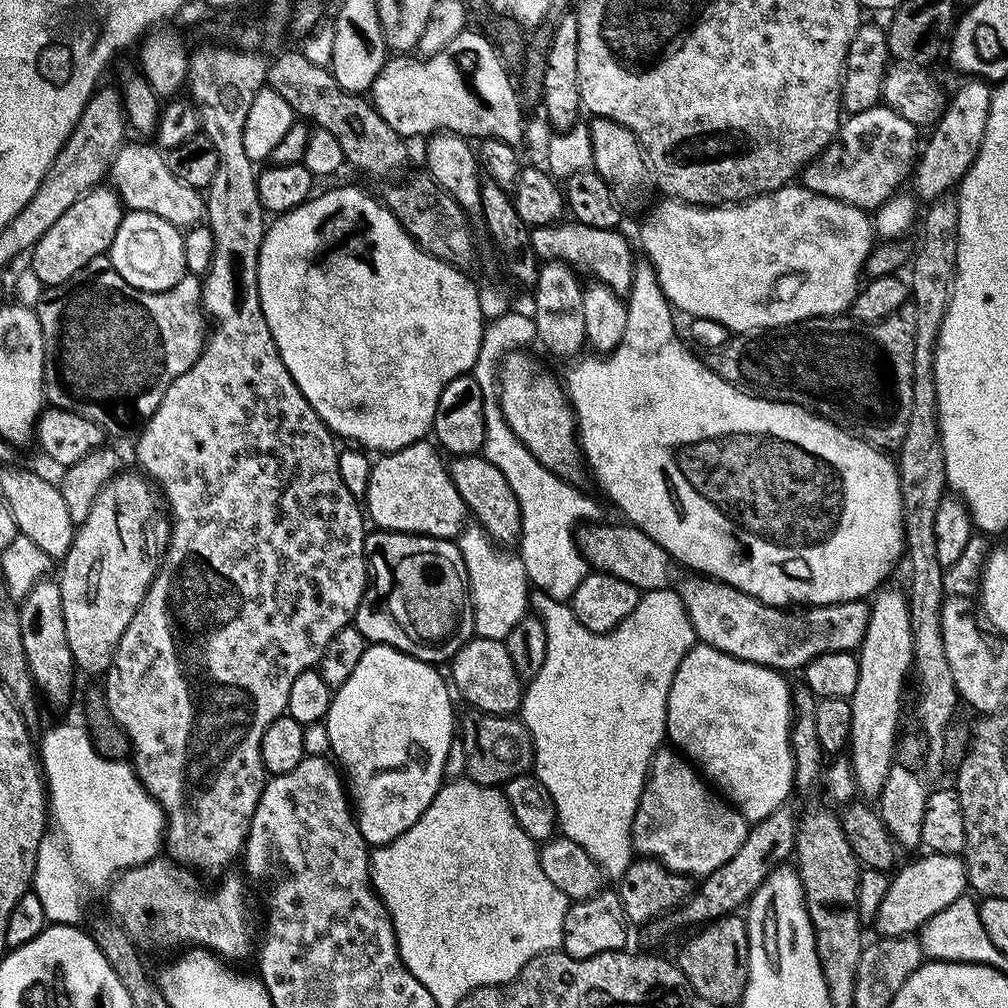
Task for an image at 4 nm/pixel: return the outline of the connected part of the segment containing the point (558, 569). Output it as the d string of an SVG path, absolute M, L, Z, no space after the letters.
M509 310L498 318L491 319L484 327L482 342L479 346L478 358L475 359L475 366L471 370L472 378L476 384L475 387L480 396L484 399L484 441L482 445L482 454L490 462L494 462L494 466L498 466L498 470L502 470L506 482L510 482L510 490L514 490L514 498L518 498L518 506L520 507L520 539L518 541L518 555L524 569L528 575L529 585L536 592L544 592L550 598L561 602L571 601L573 594L578 590L578 586L590 574L590 565L585 560L578 543L578 527L576 523L579 520L585 522L596 522L601 518L600 508L588 496L583 496L579 492L575 483L563 480L561 476L556 476L546 466L542 466L538 462L538 458L534 458L534 454L530 454L530 450L518 437L514 434L514 430L510 430L510 426L506 422L506 418L502 414L499 401L499 383L498 369L499 361L502 357L510 352L517 351L527 347L528 343L537 339L537 328L533 317L529 313L515 312Z

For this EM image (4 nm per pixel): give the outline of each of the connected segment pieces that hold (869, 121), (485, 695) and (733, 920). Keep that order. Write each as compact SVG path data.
M886 106L851 113L841 123L840 131L836 133L832 143L820 153L818 159L804 165L803 187L853 204L855 208L880 208L899 189L896 187L907 176L909 179L913 171L914 161L918 156L916 132L917 125L906 122L902 114Z
M476 636L464 643L462 650L458 650L458 654L452 657L450 667L452 667L451 687L457 693L460 691L465 700L476 707L477 713L511 716L521 711L526 684L518 674L518 670L514 670L514 662L510 662L508 645L505 641Z
M740 914L724 916L705 923L697 936L692 936L680 948L678 963L686 974L689 989L708 1004L739 1005L748 981L748 925Z

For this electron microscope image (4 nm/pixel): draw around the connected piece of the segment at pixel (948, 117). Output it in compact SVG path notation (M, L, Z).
M968 78L956 88L956 93L947 97L944 113L940 116L940 120L935 124L932 137L928 140L928 145L923 145L922 155L919 157L918 163L914 168L914 180L916 176L916 192L915 195L921 201L931 202L939 200L941 196L951 193L953 189L963 180L964 175L968 172L968 168L978 158L980 147L982 146L982 138L986 134L986 118L990 114L990 102L992 101L993 89L990 87L989 81L979 78Z

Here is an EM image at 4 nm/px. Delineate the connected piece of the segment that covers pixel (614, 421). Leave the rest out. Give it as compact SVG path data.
M647 262L637 263L636 277L632 279L632 290L626 297L626 305L628 313L626 314L626 328L625 333L622 334L621 342L612 352L604 355L589 354L590 356L577 359L572 369L568 372L568 384L566 380L566 391L568 399L572 401L572 410L576 413L576 426L578 429L578 439L580 441L580 450L583 459L586 461L586 468L589 473L596 475L596 480L600 483L600 488L609 496L610 499L616 503L618 511L624 515L623 519L628 524L640 528L647 535L650 536L658 544L662 546L662 550L668 552L671 559L678 565L685 564L688 570L696 574L703 574L705 577L721 580L723 584L734 586L738 590L742 590L746 594L750 594L754 598L758 598L762 602L772 604L776 608L788 608L793 600L793 605L796 606L815 606L818 604L841 604L847 600L862 600L871 597L885 583L884 579L892 572L892 567L896 563L901 563L902 557L906 552L906 513L904 511L904 494L900 486L900 470L895 459L892 460L884 452L879 452L872 444L867 444L867 439L864 436L853 436L851 432L847 432L845 428L840 428L833 422L827 420L825 416L819 416L817 412L812 412L809 408L803 408L797 404L787 404L781 400L767 400L764 396L757 396L737 385L732 384L724 379L715 367L703 364L697 353L693 351L687 343L686 345L680 341L680 336L676 333L676 324L672 321L674 309L669 304L668 299L665 298L663 290L660 288L660 283L656 281L656 271L653 270L652 265Z

